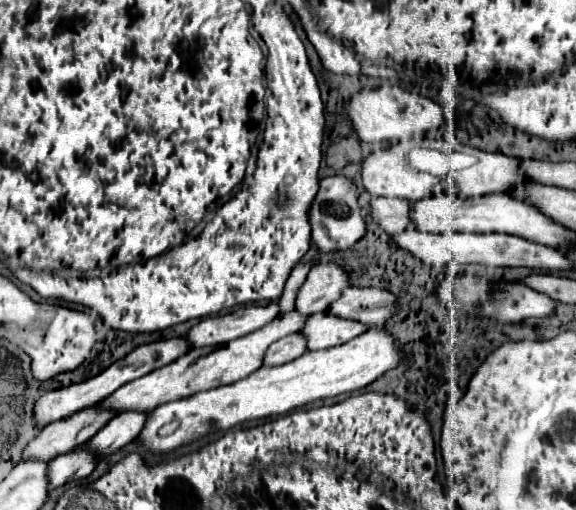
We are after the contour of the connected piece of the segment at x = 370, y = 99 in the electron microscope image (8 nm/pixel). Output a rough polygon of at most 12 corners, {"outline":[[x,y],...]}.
{"outline":[[384,84],[346,116],[362,142],[402,142],[446,122],[440,104]]}

